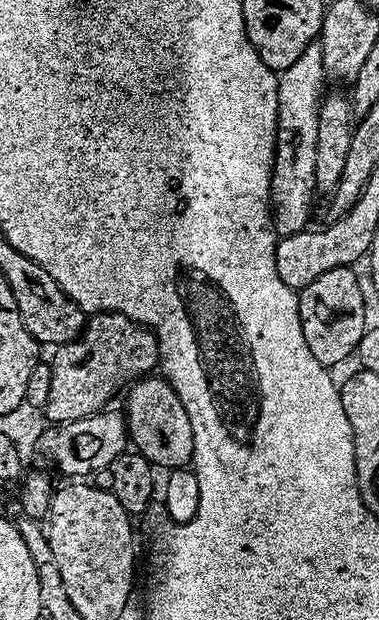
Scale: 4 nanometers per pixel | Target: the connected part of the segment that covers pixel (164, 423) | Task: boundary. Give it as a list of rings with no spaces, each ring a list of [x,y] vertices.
[[[145,376],[129,385],[128,394],[128,437],[139,454],[146,456],[153,467],[184,468],[191,463],[194,446],[190,443],[194,432],[190,428],[190,416],[182,408],[182,400],[174,388],[163,377]]]

